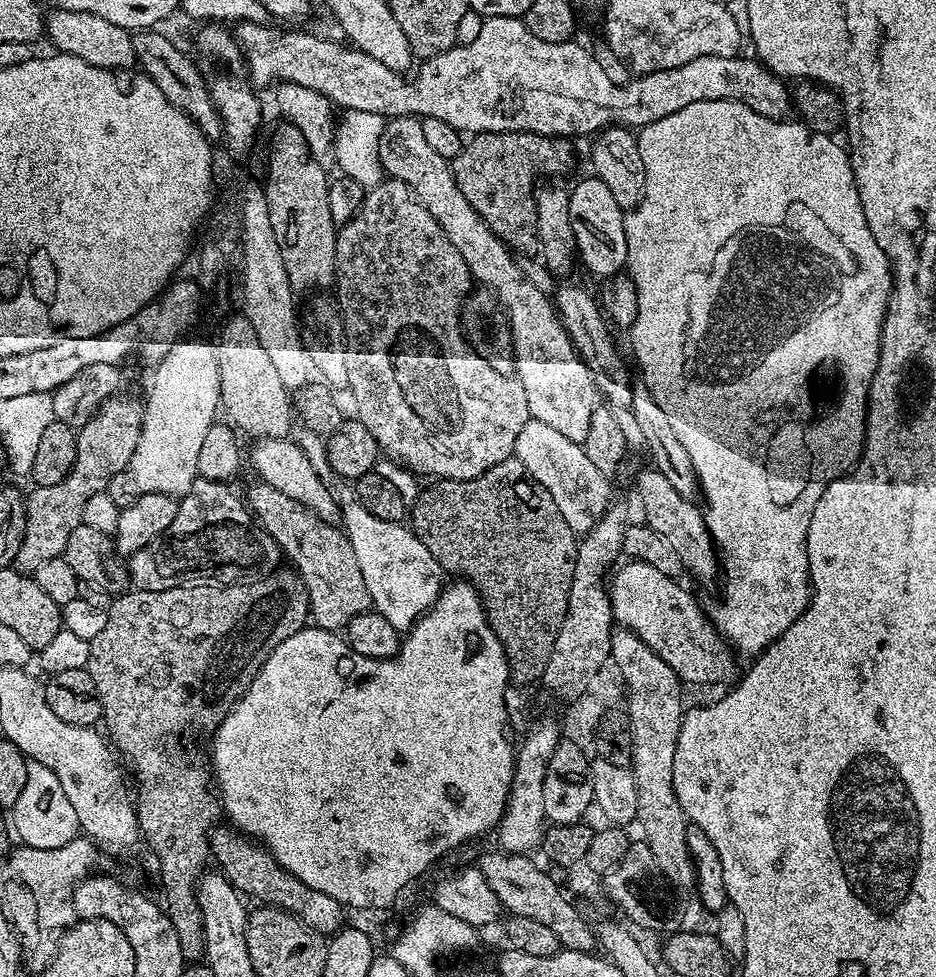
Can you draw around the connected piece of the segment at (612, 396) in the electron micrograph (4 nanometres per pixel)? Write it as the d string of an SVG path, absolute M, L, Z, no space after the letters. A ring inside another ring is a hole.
M564 284L560 289L555 289L554 305L560 315L564 328L567 329L572 343L577 352L586 361L589 372L595 381L599 395L608 400L620 400L616 402L628 402L632 398L633 385L628 384L628 372L624 369L622 361L616 357L616 348L612 345L612 340L608 337L610 331L595 299L592 300L580 288L571 288Z

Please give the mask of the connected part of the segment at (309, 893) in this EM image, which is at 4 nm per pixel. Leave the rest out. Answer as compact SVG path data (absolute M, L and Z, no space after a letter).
M217 826L210 833L210 856L214 864L216 860L215 867L220 875L226 877L237 892L245 897L253 896L261 905L289 912L294 918L310 926L310 930L320 933L325 938L331 937L332 933L345 927L345 905L330 898L330 894L322 894L322 890L306 886L302 878L290 874L290 870L283 868L263 844L245 836L235 827L224 827Z

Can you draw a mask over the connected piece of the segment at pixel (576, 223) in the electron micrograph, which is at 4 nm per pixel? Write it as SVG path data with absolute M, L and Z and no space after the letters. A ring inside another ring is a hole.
M589 178L571 186L569 196L569 222L576 239L579 263L584 263L596 278L615 276L625 271L628 263L626 250L626 230L624 229L625 209L614 202L614 194L606 182Z

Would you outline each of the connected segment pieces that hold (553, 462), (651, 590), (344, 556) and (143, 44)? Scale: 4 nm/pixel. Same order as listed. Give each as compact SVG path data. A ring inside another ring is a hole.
M529 419L526 426L516 438L515 459L522 462L528 475L537 480L554 498L554 506L566 518L566 522L577 534L591 531L594 521L601 513L607 511L609 477L598 474L594 462L586 458L583 447L577 441L566 438L566 434L558 434L558 430L546 426L546 422Z
M627 561L608 582L607 593L615 621L627 631L635 633L645 642L672 670L681 683L688 684L720 684L730 681L736 674L733 653L721 638L716 626L708 619L697 600L671 576L663 575L660 570L640 561Z
M256 482L249 490L246 504L256 523L268 531L270 538L274 538L281 553L293 564L289 565L304 583L310 620L315 627L344 630L354 617L369 611L372 599L366 590L366 582L362 582L358 560L354 558L347 535L335 523L324 520L311 508L263 482Z
M136 30L132 32L132 45L136 55L135 63L144 67L143 75L162 90L166 102L186 113L195 124L202 129L209 141L216 142L221 139L220 115L212 104L212 93L209 83L196 69L196 64L171 40L163 36L160 30Z

